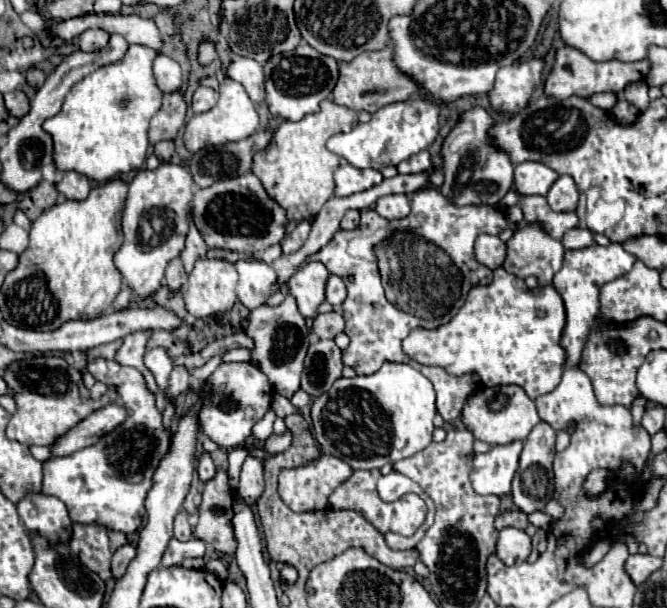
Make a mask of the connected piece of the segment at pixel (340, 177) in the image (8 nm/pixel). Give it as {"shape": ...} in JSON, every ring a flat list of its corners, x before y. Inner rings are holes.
{"shape":[[342,161,334,173,334,181,336,181,336,195,342,197,378,185,382,181,382,173,376,169,358,169]]}

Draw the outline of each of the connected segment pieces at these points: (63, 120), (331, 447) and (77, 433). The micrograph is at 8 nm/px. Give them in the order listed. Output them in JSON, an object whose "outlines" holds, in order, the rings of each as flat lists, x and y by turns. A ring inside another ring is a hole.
{"outlines":[[[130,45,120,61,100,67,70,89,60,113,44,121,44,131,48,131,54,141,54,165,58,171,78,171,96,183,106,183,122,173,142,167,148,151,148,123,162,101,162,91,156,87,152,75,152,61,156,55,158,51,154,49]],[[384,363,376,373,368,377,354,377,354,379,340,377,330,391,314,399,312,427,324,455,334,455,346,461,352,469,374,469,374,467,380,469,386,463,396,463,430,445,434,431,432,419,436,415,434,401,436,401,434,387,418,369,410,365]],[[110,403,86,419,82,419,76,427,72,427,66,435,62,435,52,445,52,455,70,455,78,449,84,449,104,437,108,431,116,429,120,423,128,419,128,409,120,403]]]}

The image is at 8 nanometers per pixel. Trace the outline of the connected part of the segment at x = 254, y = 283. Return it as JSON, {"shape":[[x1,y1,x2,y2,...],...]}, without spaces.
{"shape":[[238,261,234,265,240,275,236,293,238,293,238,299,244,307,256,309,256,307,264,305,270,295,274,295,276,291,282,289,282,285,278,283,276,271,268,263,264,263,264,261]]}

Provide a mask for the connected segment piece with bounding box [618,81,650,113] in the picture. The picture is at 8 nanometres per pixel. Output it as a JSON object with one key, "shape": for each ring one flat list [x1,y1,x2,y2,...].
{"shape":[[640,81,640,83,632,83,628,85,620,95,618,99,624,99,628,103,632,103,634,107,638,107,640,113,644,113,650,105,650,99,648,99,648,83]]}

